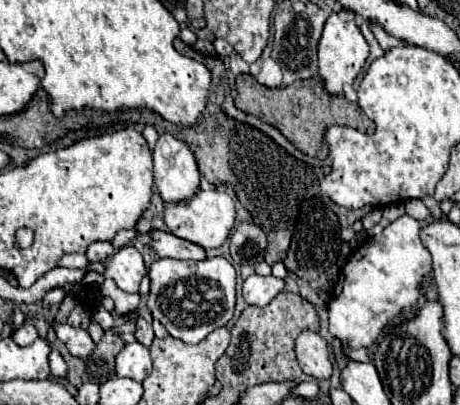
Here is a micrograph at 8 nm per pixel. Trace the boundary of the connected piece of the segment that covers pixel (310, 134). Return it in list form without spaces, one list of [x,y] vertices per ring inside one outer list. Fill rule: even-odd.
[[[239,75],[237,83],[237,97],[235,107],[243,113],[255,115],[261,121],[273,125],[279,129],[299,151],[303,151],[309,157],[315,157],[321,149],[325,131],[329,125],[345,125],[353,127],[361,133],[373,133],[375,125],[367,119],[367,115],[361,111],[357,103],[349,103],[345,97],[329,97],[319,81],[297,81],[289,87],[261,87],[251,75]]]

